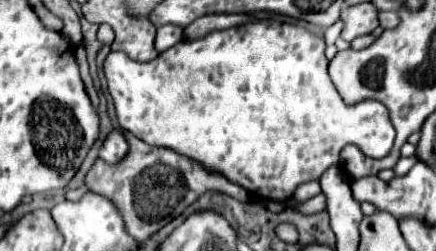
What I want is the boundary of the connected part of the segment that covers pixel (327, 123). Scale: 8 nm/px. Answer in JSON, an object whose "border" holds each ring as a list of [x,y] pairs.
{"border":[[[263,19],[263,21],[253,21],[253,23],[245,23],[239,27],[231,27],[231,29],[221,29],[221,31],[211,31],[201,39],[183,39],[177,45],[173,45],[171,49],[163,51],[157,59],[149,61],[149,63],[139,63],[129,59],[123,51],[111,51],[105,57],[103,63],[103,73],[107,79],[107,89],[109,95],[113,97],[113,105],[117,111],[117,119],[119,125],[125,131],[131,131],[135,137],[139,137],[141,141],[145,141],[147,145],[155,145],[155,147],[169,147],[173,151],[177,151],[179,155],[185,155],[197,163],[201,163],[203,167],[207,167],[209,173],[219,173],[225,179],[229,179],[231,183],[247,189],[253,197],[261,197],[267,201],[287,201],[291,199],[293,191],[307,181],[319,181],[321,175],[339,163],[339,153],[345,145],[357,145],[367,157],[371,159],[383,159],[395,141],[395,129],[391,125],[389,119],[389,111],[383,103],[375,101],[375,99],[363,99],[357,105],[345,105],[345,101],[341,99],[341,95],[335,91],[329,75],[327,75],[327,57],[325,57],[325,41],[317,35],[311,35],[307,29],[297,27],[297,25],[289,25],[289,23],[279,23],[273,19]]]}

